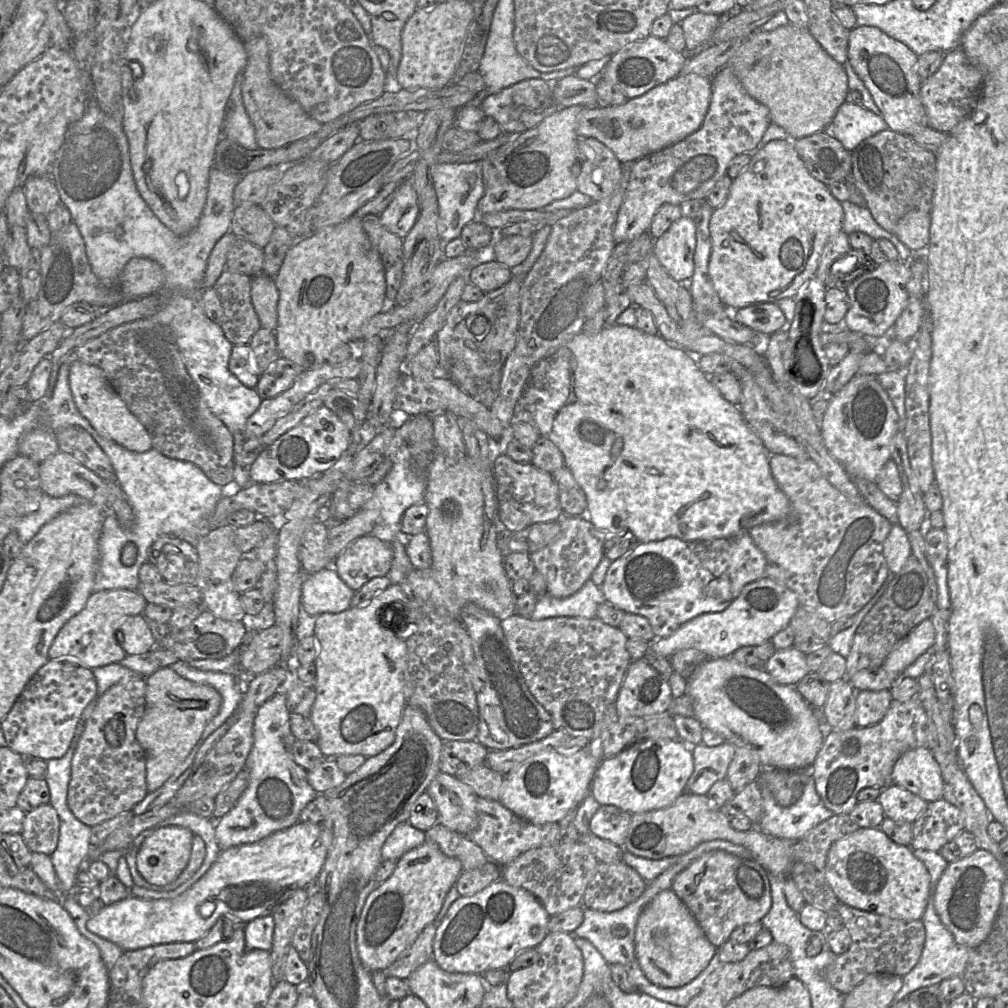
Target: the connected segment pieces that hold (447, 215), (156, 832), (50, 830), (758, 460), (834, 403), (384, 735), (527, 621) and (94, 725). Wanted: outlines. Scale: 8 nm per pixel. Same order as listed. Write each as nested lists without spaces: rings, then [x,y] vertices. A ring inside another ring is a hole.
[[[480,161],[469,163],[435,163],[430,174],[438,200],[438,233],[443,244],[460,237],[463,227],[478,218],[478,202],[484,194],[482,164]]]
[[[180,826],[153,829],[141,844],[136,866],[148,883],[165,886],[177,879],[186,868],[195,835]]]
[[[43,804],[26,813],[21,836],[31,852],[50,856],[59,836],[59,817],[53,806]]]
[[[612,324],[605,326],[596,334],[586,334],[580,332],[573,339],[566,341],[552,348],[546,356],[544,356],[531,370],[530,376],[526,383],[525,389],[518,400],[518,407],[525,408],[531,414],[540,435],[551,440],[557,445],[564,456],[565,465],[570,469],[573,477],[584,491],[586,496],[586,517],[594,524],[594,526],[606,535],[633,535],[639,543],[647,543],[652,541],[660,541],[668,537],[678,538],[684,541],[710,541],[721,538],[728,538],[737,535],[744,531],[750,531],[751,528],[766,524],[777,522],[785,519],[790,513],[790,503],[785,494],[779,489],[775,482],[770,467],[769,455],[760,438],[752,431],[745,421],[738,406],[731,404],[725,400],[716,387],[698,366],[696,357],[682,348],[671,347],[667,341],[659,334],[646,334],[636,327],[629,327],[627,325]]]
[[[856,374],[841,390],[830,395],[820,421],[823,443],[853,479],[876,481],[891,458],[892,439],[900,428],[897,412],[874,375]]]
[[[391,583],[385,590],[377,593],[368,602],[361,606],[349,607],[339,613],[322,613],[316,617],[314,625],[314,637],[318,645],[318,654],[314,661],[314,665],[316,667],[316,682],[314,685],[316,699],[312,706],[310,719],[319,732],[319,737],[316,743],[326,758],[337,758],[341,755],[363,755],[367,759],[368,757],[381,753],[394,742],[396,729],[402,719],[404,707],[407,704],[404,694],[407,647],[405,641],[393,632],[393,628],[389,626],[389,624],[385,623],[385,625],[383,625],[379,621],[378,612],[384,605],[394,602],[401,602],[404,604],[406,601],[407,589],[405,587],[405,583]]]
[[[515,614],[506,615],[500,620],[501,628],[503,630],[507,646],[511,655],[527,684],[532,695],[549,713],[553,722],[555,731],[565,731],[572,737],[583,737],[592,741],[602,733],[602,721],[605,712],[611,704],[616,704],[619,689],[626,674],[626,670],[632,661],[630,654],[626,649],[628,637],[618,627],[612,627],[602,622],[597,616],[593,618],[583,617],[551,617],[542,620],[532,620],[531,617],[525,618]]]
[[[131,678],[129,681],[121,681],[111,686],[99,698],[74,751],[67,804],[74,816],[87,826],[93,827],[122,812],[131,811],[148,792],[145,752],[136,739],[136,730],[145,711],[146,678]]]

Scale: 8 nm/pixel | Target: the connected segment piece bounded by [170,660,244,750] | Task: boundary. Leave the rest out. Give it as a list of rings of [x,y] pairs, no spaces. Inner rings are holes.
[[[178,660],[170,666],[181,677],[202,685],[208,685],[217,690],[221,696],[221,706],[218,714],[208,723],[200,739],[196,743],[196,750],[205,739],[213,734],[225,719],[229,718],[244,695],[244,683],[238,675],[223,672],[202,671],[190,666],[187,662]]]

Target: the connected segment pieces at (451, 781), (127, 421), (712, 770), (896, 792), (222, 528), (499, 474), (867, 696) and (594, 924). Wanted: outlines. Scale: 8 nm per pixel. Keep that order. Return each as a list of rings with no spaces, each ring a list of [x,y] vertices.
[[[440,771],[426,791],[437,807],[440,824],[462,835],[477,827],[478,797],[469,785]]]
[[[75,359],[70,365],[69,386],[79,412],[103,438],[133,452],[145,452],[153,448],[149,432],[128,409],[101,368]]]
[[[729,742],[714,747],[702,743],[689,746],[694,770],[686,783],[685,792],[706,795],[714,783],[726,778],[737,748]]]
[[[890,783],[881,790],[877,801],[882,805],[886,818],[896,822],[913,823],[928,807],[928,802],[910,792],[909,790]]]
[[[230,524],[220,525],[198,539],[194,547],[199,558],[195,585],[202,595],[202,606],[215,617],[229,621],[241,621],[246,613],[240,601],[240,594],[234,588],[233,574],[244,555],[235,543],[234,528]]]
[[[496,453],[493,464],[499,519],[511,533],[537,523],[557,521],[563,510],[559,502],[560,486],[553,474],[540,470],[532,463],[514,461],[506,453]]]
[[[889,690],[856,691],[855,726],[868,727],[880,722],[892,700]]]
[[[715,839],[712,841],[701,843],[686,854],[683,854],[681,856],[674,856],[678,857],[677,862],[669,867],[661,875],[659,875],[656,879],[648,882],[643,894],[636,901],[630,903],[626,907],[613,912],[600,912],[589,908],[584,908],[583,922],[579,927],[574,930],[573,933],[569,934],[574,934],[575,936],[590,941],[594,945],[594,947],[601,953],[602,957],[608,964],[621,964],[624,967],[629,980],[635,986],[635,991],[646,993],[664,1002],[679,1005],[681,1007],[686,1007],[690,1003],[690,1001],[702,991],[708,977],[719,967],[719,964],[721,964],[719,950],[717,950],[717,953],[713,956],[708,966],[690,983],[678,988],[664,988],[653,984],[644,975],[635,954],[635,930],[639,916],[643,909],[660,892],[671,889],[676,876],[680,872],[686,869],[693,861],[695,861],[699,857],[708,852],[716,850],[726,851],[742,858],[752,859],[751,853],[747,848],[726,840]]]

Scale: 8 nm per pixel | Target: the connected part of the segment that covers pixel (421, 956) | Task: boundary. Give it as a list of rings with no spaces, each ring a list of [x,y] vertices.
[[[427,925],[415,942],[384,970],[385,976],[407,980],[423,964],[433,959],[433,942],[437,927]]]

